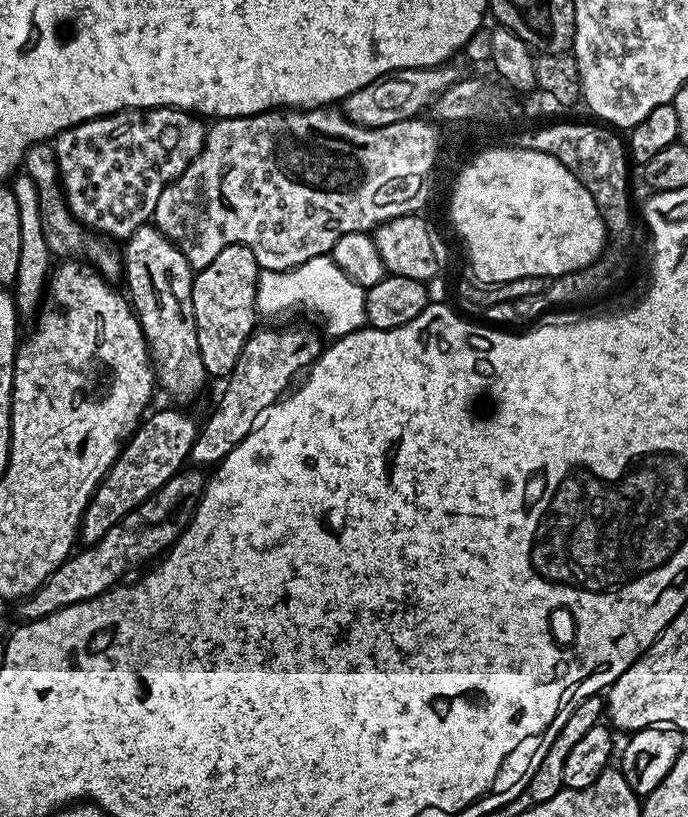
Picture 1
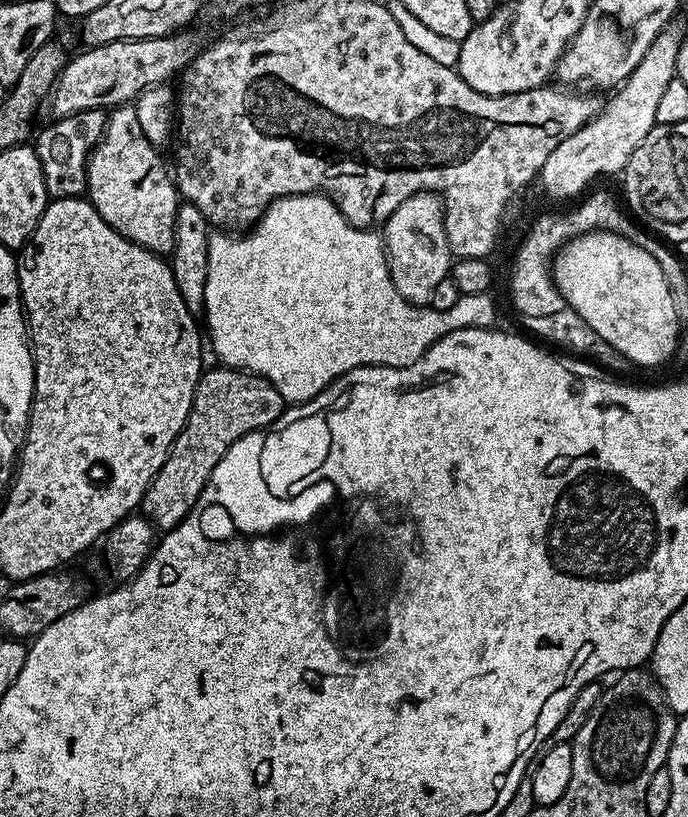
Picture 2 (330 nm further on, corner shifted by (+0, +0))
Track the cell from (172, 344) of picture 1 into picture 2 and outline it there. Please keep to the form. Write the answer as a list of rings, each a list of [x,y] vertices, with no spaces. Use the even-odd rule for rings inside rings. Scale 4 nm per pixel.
[[[117,106],[111,109],[106,120],[102,143],[88,157],[86,196],[92,201],[100,217],[118,234],[122,234],[130,242],[141,244],[146,250],[168,254],[174,246],[178,193],[170,175],[169,165],[168,168],[164,165],[160,155],[158,149],[142,134],[142,126],[138,126],[135,107]]]

